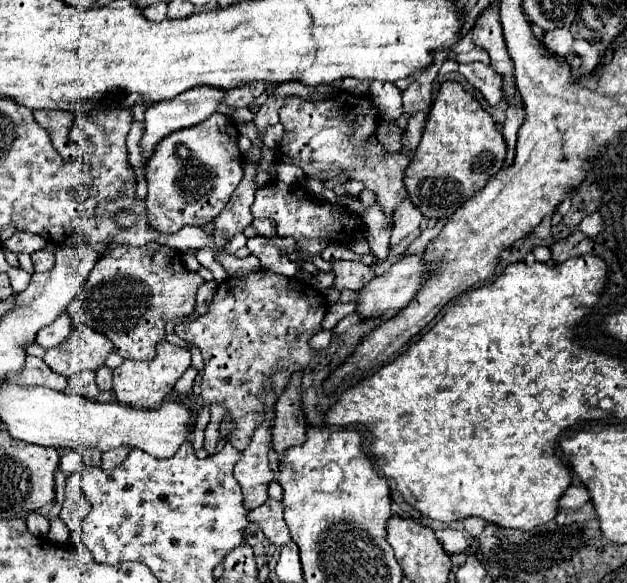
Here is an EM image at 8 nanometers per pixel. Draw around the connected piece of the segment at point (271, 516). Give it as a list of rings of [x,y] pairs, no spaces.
[[[269,498],[259,508],[251,510],[247,516],[249,516],[251,522],[257,522],[263,528],[265,536],[275,546],[283,546],[283,544],[287,544],[287,540],[291,540],[289,528],[287,528],[287,524],[283,520],[283,504],[281,502]]]

